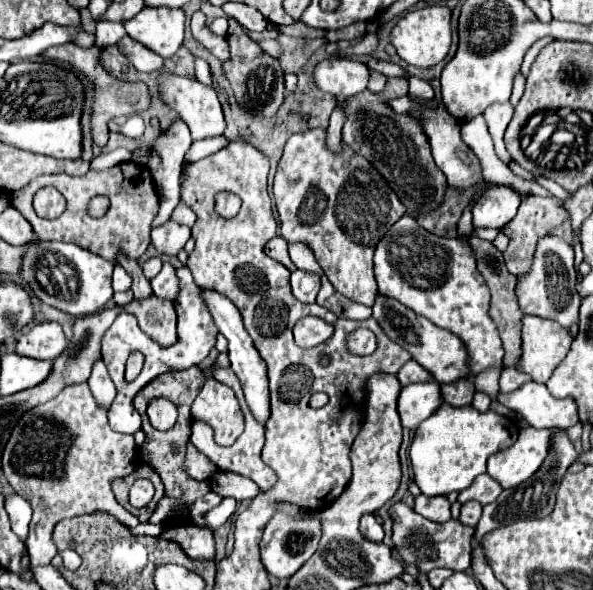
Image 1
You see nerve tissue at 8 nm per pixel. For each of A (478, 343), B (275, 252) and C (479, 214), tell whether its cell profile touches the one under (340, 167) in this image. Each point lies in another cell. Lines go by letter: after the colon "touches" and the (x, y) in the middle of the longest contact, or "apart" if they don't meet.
A: touches (375, 249)
B: touches (283, 238)
C: apart

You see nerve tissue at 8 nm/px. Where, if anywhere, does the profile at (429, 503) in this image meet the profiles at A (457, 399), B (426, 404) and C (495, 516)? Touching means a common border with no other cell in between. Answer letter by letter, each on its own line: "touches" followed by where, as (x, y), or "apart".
A: apart
B: apart
C: apart

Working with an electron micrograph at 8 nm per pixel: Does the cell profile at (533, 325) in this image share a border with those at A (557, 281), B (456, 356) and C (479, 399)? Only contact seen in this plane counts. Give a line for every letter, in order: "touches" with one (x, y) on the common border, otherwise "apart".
A: touches (547, 318)
B: apart
C: apart

